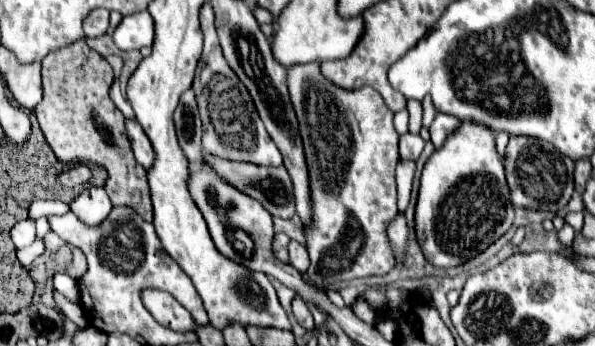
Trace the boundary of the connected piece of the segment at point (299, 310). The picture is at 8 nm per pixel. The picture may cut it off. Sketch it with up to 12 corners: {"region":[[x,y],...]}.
{"region":[[299,296],[293,300],[293,314],[305,330],[313,330],[313,316]]}

